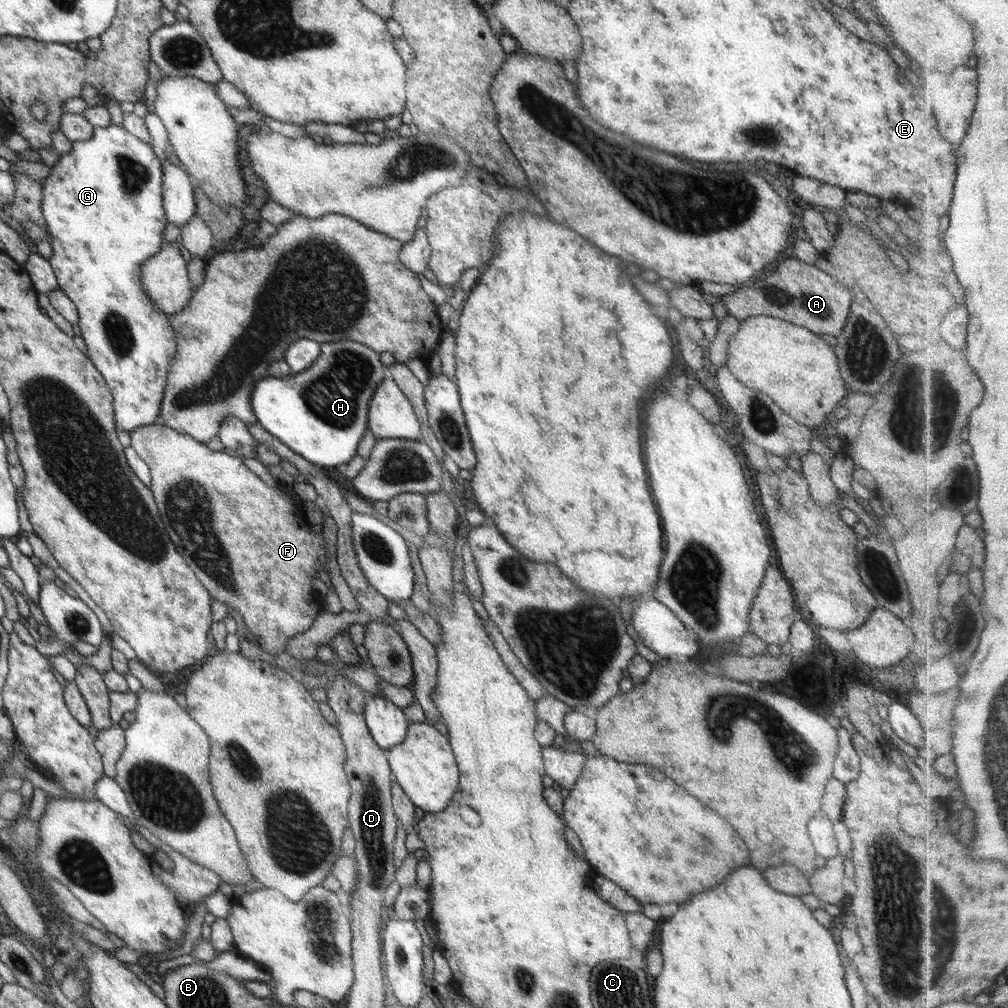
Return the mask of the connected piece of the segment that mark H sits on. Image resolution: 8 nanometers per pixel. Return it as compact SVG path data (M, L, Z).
M338 340L321 343L319 355L309 369L297 373L295 376L287 376L286 378L267 376L266 378L254 382L252 384L253 390L251 390L251 398L249 399L251 412L253 413L253 417L257 419L257 424L265 429L267 433L277 438L281 444L290 448L295 454L302 456L307 462L310 462L314 466L339 466L339 468L342 468L356 454L359 439L365 430L367 404L371 396L373 396L375 388L382 382L382 375L385 372L386 368L382 367L381 362L379 362L378 354L373 352L370 348L367 348L364 344L359 344L352 340Z

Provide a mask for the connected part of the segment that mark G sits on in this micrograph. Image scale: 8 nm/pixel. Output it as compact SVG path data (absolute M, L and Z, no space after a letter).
M121 125L106 126L105 128L93 127L91 136L87 140L76 140L71 143L71 152L59 155L59 160L49 169L48 175L41 181L40 209L47 227L48 243L52 254L47 259L51 270L56 278L57 288L67 296L76 306L78 312L78 323L81 338L87 349L87 358L93 367L101 374L101 378L109 388L111 404L113 404L113 420L119 430L131 433L135 428L152 424L158 416L161 405L163 389L165 389L169 364L175 357L176 336L170 322L169 315L162 313L154 307L152 300L142 291L140 283L140 266L148 258L159 252L163 243L163 233L166 224L165 213L162 207L161 196L162 170L161 162L151 150L149 144L137 140L129 134Z

